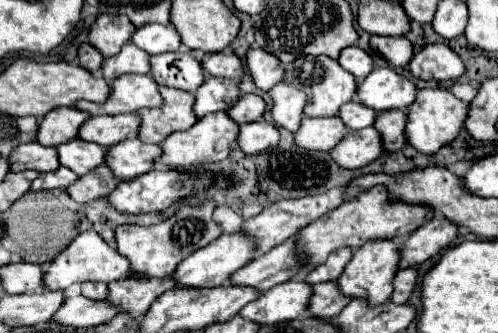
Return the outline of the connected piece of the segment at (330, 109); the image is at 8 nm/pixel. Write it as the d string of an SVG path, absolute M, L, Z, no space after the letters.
M320 56L320 58L312 58L310 60L300 60L300 62L294 62L294 64L288 64L284 66L288 76L286 76L286 82L304 90L306 96L308 96L308 104L304 108L304 112L308 116L336 116L340 106L350 102L354 96L356 96L356 76L352 76L350 72L346 72L336 60L328 58L328 56Z

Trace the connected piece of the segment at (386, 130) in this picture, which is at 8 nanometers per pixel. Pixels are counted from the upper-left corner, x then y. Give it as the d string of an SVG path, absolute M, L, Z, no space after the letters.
M388 110L388 112L380 112L376 118L376 124L384 136L384 148L388 148L388 152L396 152L406 144L406 122L408 116L402 110Z

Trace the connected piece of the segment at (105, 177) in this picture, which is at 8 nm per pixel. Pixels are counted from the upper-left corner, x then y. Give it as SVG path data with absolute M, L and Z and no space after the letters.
M102 164L100 168L96 168L96 172L88 172L76 184L72 184L72 188L66 188L66 192L76 202L92 202L98 198L106 198L118 184L120 180L112 174L112 170Z

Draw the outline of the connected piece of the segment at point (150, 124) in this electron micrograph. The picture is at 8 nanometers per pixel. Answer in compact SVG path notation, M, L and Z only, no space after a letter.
M164 86L160 94L164 96L164 108L144 108L144 112L138 112L138 116L142 116L138 132L142 142L162 144L172 132L188 130L198 122L192 110L194 96L190 92Z

